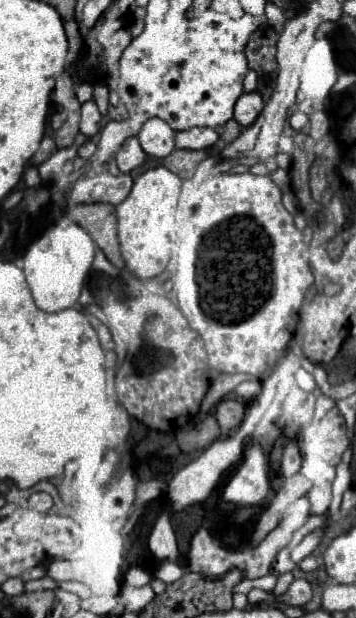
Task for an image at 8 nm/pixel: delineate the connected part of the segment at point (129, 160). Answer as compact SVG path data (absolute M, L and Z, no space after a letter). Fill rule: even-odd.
M133 136L133 138L127 138L123 142L119 152L115 154L115 160L117 160L117 166L121 172L131 172L133 168L137 168L145 160L145 156L147 154L143 152L139 140Z

